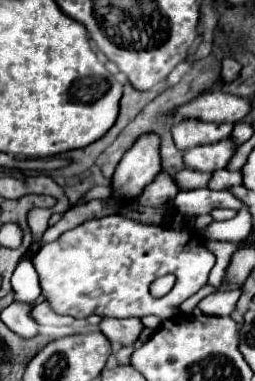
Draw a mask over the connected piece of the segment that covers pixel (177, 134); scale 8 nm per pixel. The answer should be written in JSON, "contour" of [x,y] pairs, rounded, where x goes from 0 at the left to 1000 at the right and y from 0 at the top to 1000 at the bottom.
{"contour":[[[718,312],[718,323],[686,323],[671,333],[678,370],[694,391],[749,391],[796,375],[843,375],[898,360],[914,328],[890,323],[796,323],[788,312]]]}

